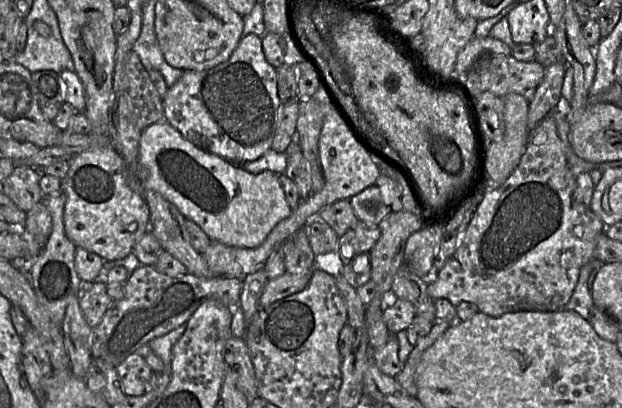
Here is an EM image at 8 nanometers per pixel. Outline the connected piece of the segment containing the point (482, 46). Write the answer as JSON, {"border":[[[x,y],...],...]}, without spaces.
{"border":[[[473,37],[458,53],[455,75],[465,81],[465,76],[473,63],[484,54],[510,55],[512,49],[504,42],[491,37]]]}

